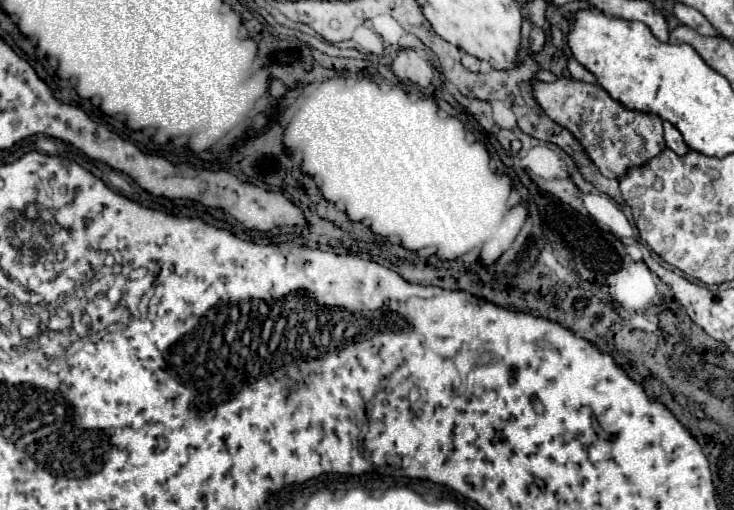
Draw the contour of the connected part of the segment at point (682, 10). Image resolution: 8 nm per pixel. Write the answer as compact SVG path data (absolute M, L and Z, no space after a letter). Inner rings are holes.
M674 4L674 16L680 20L680 24L690 26L704 36L718 36L718 32L710 26L710 22L698 10L694 10L686 4Z

